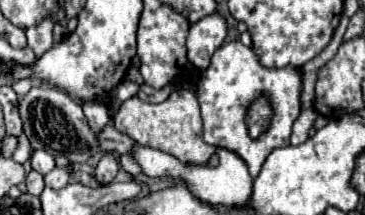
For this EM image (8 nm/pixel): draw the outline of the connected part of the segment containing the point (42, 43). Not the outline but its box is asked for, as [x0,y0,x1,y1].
[25,18,55,58]

